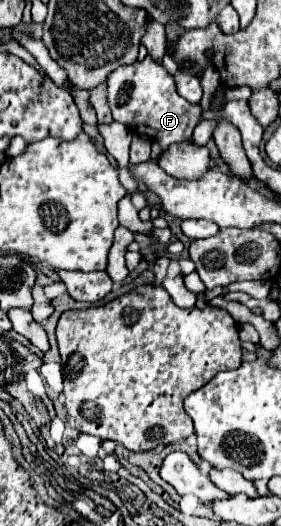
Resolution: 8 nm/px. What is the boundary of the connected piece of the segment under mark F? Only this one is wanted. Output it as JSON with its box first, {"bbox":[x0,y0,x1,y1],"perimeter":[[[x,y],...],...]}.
{"bbox":[108,57,202,147],"perimeter":[[[150,57],[132,65],[118,67],[108,77],[108,101],[112,107],[114,121],[124,123],[138,135],[156,139],[162,147],[168,147],[170,143],[188,141],[196,123],[202,117],[200,105],[192,105],[184,97],[180,97],[172,75],[162,65],[154,63]]]}

